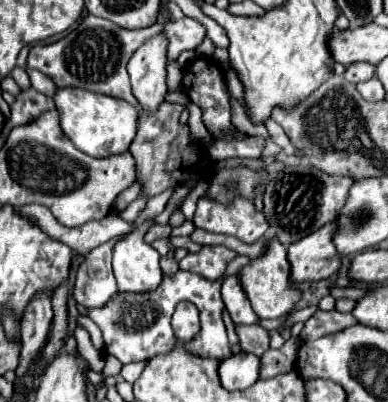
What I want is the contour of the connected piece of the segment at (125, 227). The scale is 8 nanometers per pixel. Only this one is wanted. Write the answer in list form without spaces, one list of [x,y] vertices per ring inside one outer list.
[[[39,204],[23,206],[19,212],[23,216],[35,218],[37,224],[51,238],[65,242],[71,250],[79,252],[81,256],[89,254],[95,246],[111,240],[113,236],[121,236],[121,234],[127,234],[131,230],[131,224],[121,220],[115,212],[107,214],[103,220],[87,222],[85,226],[77,226],[77,228],[61,226],[61,222],[57,222],[57,218],[53,218],[53,214],[49,214],[49,210],[45,210],[45,206],[39,206]]]

